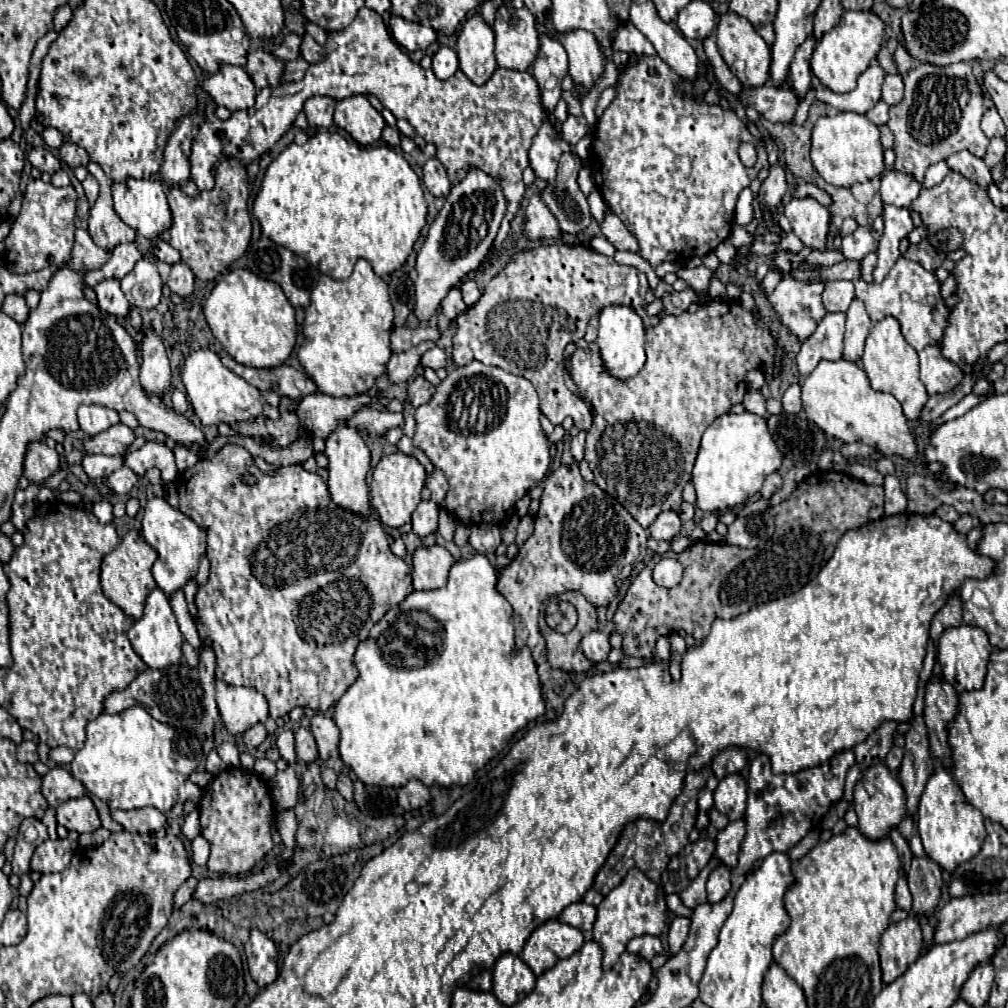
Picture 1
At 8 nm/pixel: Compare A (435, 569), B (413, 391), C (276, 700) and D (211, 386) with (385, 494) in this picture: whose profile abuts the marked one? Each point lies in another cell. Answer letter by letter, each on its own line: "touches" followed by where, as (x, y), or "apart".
A: apart
B: apart
C: touches (381, 524)
D: apart

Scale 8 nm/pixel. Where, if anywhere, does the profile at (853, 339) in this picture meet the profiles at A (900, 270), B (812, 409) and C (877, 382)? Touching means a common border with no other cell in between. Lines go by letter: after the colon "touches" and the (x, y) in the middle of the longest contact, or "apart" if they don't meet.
A: touches (865, 309)
B: touches (848, 359)
C: touches (864, 341)

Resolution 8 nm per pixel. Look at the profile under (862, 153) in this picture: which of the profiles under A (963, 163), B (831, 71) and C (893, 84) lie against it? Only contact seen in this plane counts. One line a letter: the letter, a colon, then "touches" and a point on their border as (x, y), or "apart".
A: apart
B: apart
C: apart

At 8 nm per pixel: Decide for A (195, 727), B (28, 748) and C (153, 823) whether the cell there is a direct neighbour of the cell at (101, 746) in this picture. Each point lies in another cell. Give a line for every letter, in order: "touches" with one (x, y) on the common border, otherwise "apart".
A: touches (147, 711)
B: apart
C: touches (138, 808)

